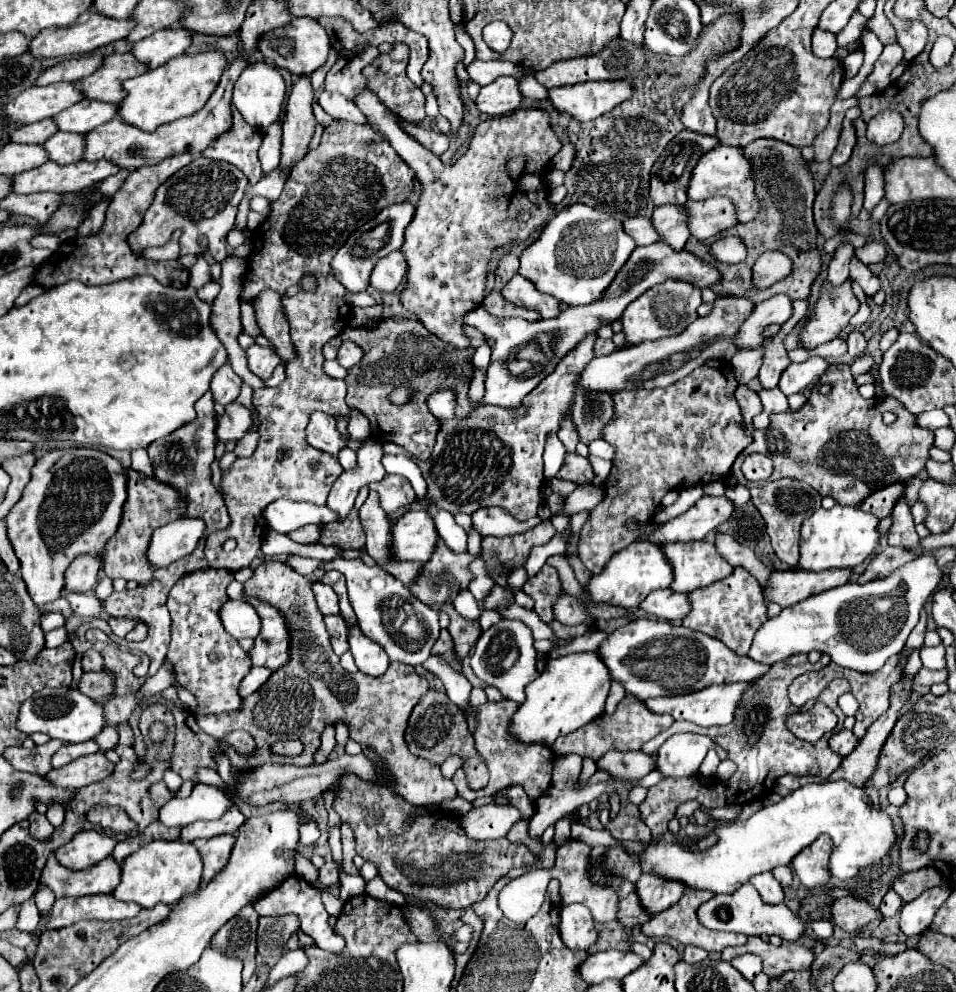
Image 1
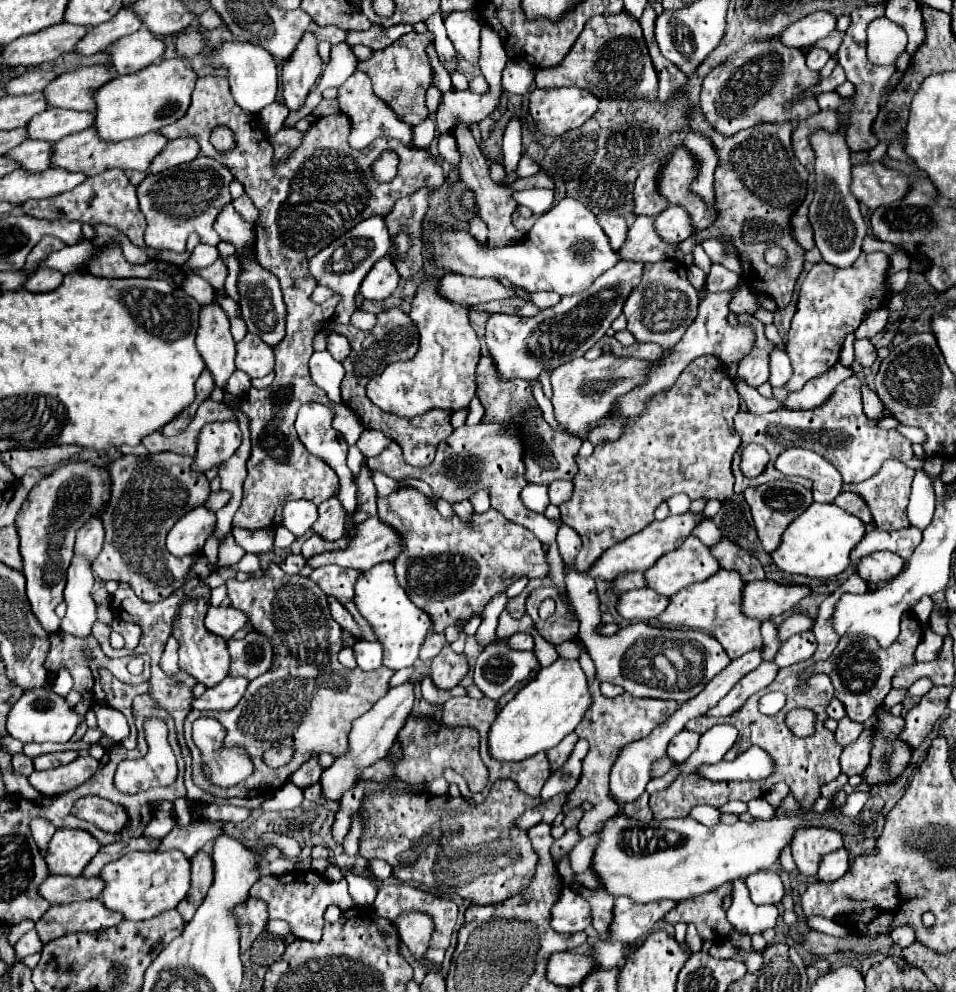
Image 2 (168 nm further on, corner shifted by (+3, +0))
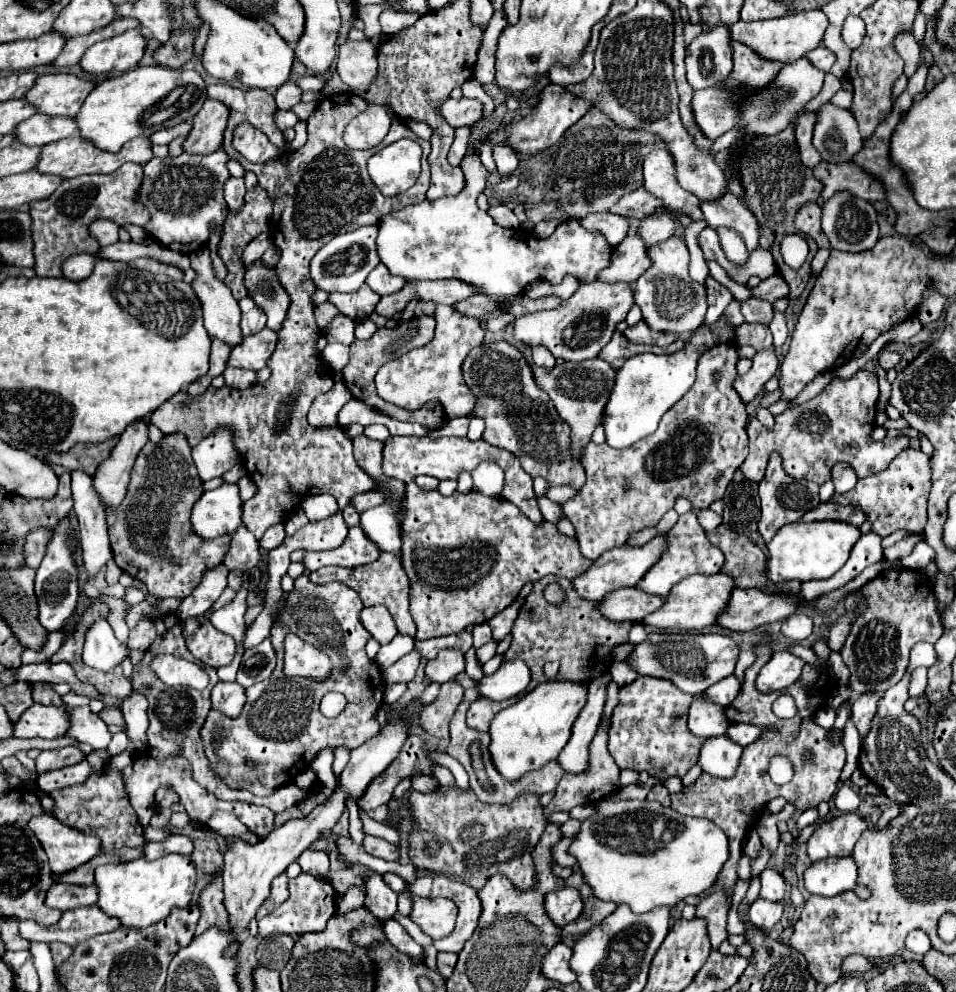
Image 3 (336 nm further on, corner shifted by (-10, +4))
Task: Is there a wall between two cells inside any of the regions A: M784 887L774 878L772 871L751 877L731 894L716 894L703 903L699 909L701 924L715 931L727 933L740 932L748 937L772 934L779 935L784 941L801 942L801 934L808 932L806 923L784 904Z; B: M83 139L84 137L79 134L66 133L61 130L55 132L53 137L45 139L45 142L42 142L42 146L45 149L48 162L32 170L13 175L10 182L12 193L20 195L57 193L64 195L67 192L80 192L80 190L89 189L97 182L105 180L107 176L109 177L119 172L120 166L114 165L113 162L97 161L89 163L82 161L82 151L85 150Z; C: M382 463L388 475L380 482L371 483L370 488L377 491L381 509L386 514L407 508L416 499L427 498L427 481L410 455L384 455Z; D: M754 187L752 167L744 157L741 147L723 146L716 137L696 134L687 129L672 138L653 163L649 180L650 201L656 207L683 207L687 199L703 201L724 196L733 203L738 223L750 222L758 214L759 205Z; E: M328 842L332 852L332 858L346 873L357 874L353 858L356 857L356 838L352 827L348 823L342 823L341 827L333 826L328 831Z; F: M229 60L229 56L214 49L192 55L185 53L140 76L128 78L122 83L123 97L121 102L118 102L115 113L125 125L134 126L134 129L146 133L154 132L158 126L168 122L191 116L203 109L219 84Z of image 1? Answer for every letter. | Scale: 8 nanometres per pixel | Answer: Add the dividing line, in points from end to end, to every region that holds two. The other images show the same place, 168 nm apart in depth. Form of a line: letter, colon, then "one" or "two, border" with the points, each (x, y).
A: two, border (748, 880), (767, 903), (782, 903)
B: two, border (48, 161), (54, 161), (58, 164), (81, 161)
C: two, border (388, 474), (403, 476), (412, 486), (416, 498)
D: two, border (718, 144), (703, 153), (693, 166), (685, 186), (688, 198)
E: two, border (340, 827), (341, 846), (341, 865)
F: one

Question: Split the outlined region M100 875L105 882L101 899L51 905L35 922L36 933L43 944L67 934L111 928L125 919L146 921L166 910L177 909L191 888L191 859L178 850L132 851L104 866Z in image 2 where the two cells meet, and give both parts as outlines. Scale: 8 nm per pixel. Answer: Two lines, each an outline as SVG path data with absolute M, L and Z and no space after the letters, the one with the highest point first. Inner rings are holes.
M178 850L132 851L113 860L100 872L105 886L101 902L122 913L127 921L146 921L166 910L177 909L191 888L191 859Z
M101 899L77 901L49 906L35 922L35 930L43 944L73 933L93 933L117 926L125 920L122 913L107 909Z

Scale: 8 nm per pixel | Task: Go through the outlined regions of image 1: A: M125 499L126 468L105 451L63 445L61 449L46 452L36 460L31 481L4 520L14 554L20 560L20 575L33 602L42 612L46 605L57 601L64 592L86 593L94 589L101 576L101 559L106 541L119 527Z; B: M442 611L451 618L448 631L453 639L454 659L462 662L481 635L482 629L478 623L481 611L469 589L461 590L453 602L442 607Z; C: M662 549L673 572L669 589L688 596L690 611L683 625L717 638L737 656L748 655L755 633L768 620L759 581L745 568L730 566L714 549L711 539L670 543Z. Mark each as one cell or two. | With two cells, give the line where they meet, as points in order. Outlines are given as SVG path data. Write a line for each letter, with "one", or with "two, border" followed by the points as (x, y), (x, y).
A: two, border (100, 560), (90, 551), (80, 553), (64, 571), (64, 591)
B: two, border (451, 603), (462, 617), (477, 623)
C: two, border (733, 567), (720, 580), (697, 587), (687, 594)

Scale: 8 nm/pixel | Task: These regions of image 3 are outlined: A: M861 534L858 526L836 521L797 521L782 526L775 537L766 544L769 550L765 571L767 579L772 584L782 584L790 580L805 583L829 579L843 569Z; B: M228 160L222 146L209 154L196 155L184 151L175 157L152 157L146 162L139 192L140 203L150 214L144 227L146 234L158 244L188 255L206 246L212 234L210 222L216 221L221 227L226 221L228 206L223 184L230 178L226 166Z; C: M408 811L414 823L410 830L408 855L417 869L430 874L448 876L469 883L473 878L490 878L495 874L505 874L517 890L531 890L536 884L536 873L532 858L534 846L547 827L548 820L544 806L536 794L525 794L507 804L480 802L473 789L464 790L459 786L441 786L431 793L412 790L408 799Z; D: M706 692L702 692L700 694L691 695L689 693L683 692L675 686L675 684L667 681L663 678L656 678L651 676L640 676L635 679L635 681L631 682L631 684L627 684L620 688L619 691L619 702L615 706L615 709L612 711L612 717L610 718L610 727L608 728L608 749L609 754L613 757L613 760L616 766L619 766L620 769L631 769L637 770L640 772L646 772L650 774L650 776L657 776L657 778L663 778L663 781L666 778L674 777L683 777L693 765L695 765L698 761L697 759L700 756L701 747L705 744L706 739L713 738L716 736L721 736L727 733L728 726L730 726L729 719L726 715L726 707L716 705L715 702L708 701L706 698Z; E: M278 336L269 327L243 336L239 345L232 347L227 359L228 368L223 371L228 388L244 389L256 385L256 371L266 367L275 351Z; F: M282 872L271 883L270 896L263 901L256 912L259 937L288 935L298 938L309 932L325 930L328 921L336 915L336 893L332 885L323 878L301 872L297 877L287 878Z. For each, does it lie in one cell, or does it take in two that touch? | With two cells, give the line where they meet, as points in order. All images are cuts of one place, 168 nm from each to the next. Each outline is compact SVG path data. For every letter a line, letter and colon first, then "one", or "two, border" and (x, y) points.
A: one
B: one
C: one
D: two, border (693, 695), (688, 707), (687, 728), (697, 736), (706, 738)
E: two, border (228, 366), (248, 368), (255, 371)
F: two, border (289, 878), (287, 880), (289, 893), (286, 898), (276, 908), (257, 920)

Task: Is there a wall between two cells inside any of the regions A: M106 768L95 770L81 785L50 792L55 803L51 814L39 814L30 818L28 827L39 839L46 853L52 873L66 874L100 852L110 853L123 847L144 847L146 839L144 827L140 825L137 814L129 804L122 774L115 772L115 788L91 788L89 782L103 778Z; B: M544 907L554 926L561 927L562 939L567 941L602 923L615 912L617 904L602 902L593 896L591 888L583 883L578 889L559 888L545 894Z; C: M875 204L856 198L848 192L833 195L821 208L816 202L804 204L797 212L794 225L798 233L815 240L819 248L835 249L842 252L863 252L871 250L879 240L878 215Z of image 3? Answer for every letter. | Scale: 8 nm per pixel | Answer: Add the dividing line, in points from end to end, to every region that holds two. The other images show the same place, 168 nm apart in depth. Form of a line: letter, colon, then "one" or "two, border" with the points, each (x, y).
A: two, border (51, 814), (65, 825), (95, 836), (99, 840), (100, 851)
B: two, border (578, 889), (578, 894), (582, 901), (582, 910), (575, 919), (561, 927)
C: two, border (822, 208), (821, 229), (832, 248)

